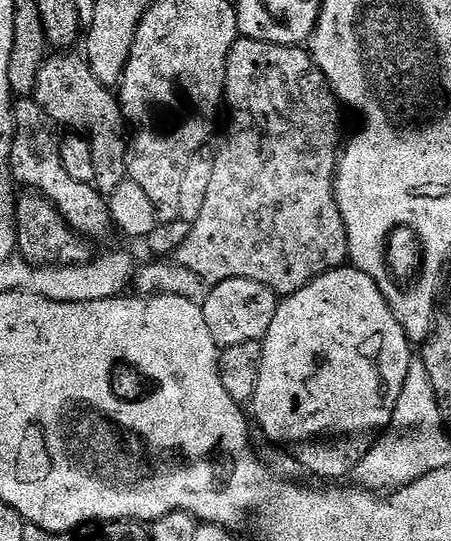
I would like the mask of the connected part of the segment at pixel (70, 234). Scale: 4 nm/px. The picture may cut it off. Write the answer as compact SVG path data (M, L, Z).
M35 191L21 192L16 199L16 247L19 256L33 267L84 265L94 257L93 242L75 233L54 206Z

